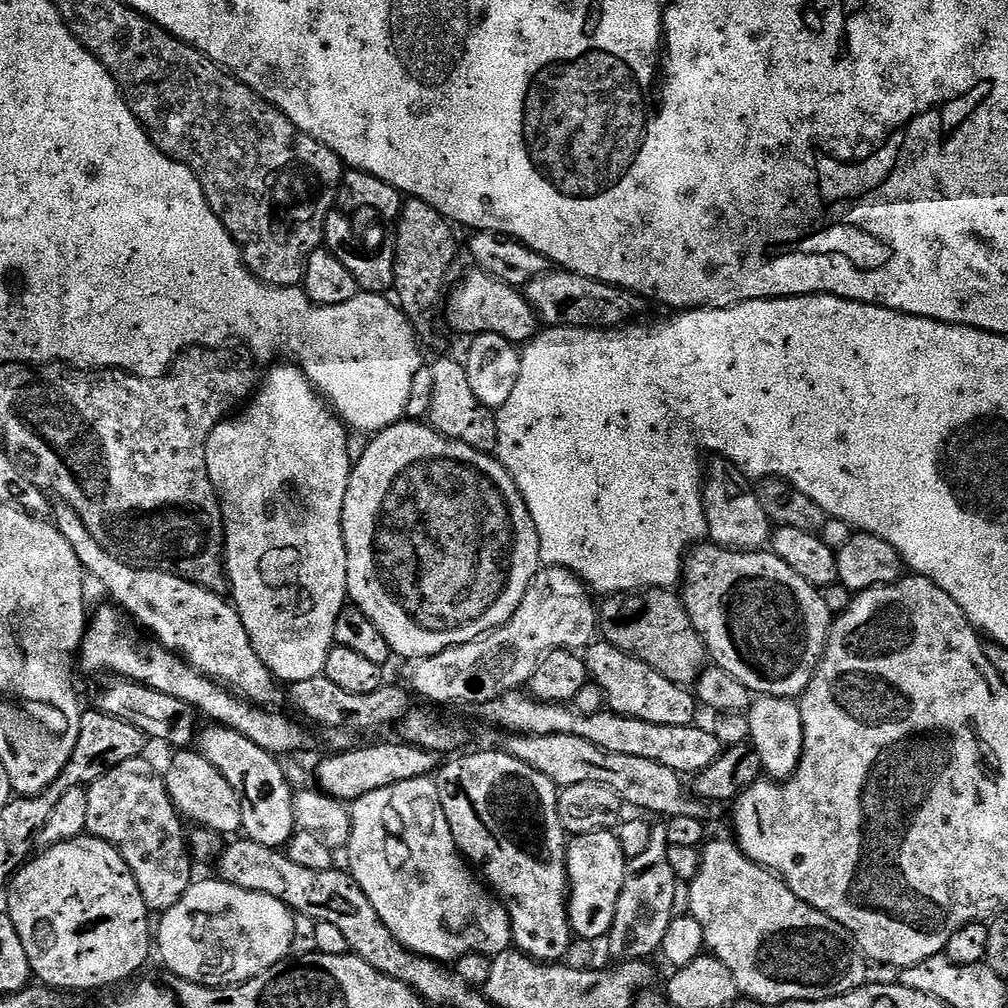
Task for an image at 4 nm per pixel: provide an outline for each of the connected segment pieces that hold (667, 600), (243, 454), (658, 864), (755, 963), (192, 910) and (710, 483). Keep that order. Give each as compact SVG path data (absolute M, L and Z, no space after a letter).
M646 588L627 594L612 594L605 600L608 601L598 608L598 632L607 643L646 662L646 666L658 670L662 678L670 678L670 682L695 685L710 657L704 647L704 637L694 630L683 599L675 591Z
M280 362L272 367L276 366L277 368L269 370L265 380L263 377L262 383L255 389L247 407L239 414L222 421L212 431L206 442L206 470L216 491L216 499L220 502L220 513L224 516L224 558L222 563L226 573L227 587L229 589L232 587L231 603L242 618L242 626L246 626L246 634L260 661L272 671L272 675L276 677L277 681L290 686L294 682L302 682L306 678L323 676L326 658L334 646L334 622L338 622L338 614L346 607L348 600L348 563L346 562L346 542L342 530L342 510L346 502L348 483L352 477L354 456L348 453L349 429L332 411L324 397L313 388L299 367L288 362Z
M655 819L651 826L649 848L639 858L629 860L622 892L614 914L614 924L606 937L606 945L616 960L649 959L663 944L664 936L675 917L676 892L679 881L671 869L667 837L668 820Z
M709 839L703 845L700 853L700 869L698 874L687 885L688 888L688 908L687 911L702 926L702 934L704 935L704 948L711 955L718 957L726 966L726 970L730 970L730 974L734 974L734 982L737 989L747 999L761 1002L768 1000L781 1000L787 1002L790 1000L825 1000L826 998L834 998L841 996L847 992L853 992L855 988L862 988L866 983L866 977L869 965L866 963L866 957L861 952L860 947L856 945L852 934L847 932L841 924L831 920L826 914L819 912L814 906L810 906L806 902L802 902L786 885L784 881L776 875L775 872L768 871L767 868L759 867L752 859L741 850L740 845L728 840L712 840Z
M197 879L182 898L159 917L154 944L173 977L211 988L244 984L270 966L289 959L297 917L278 898L230 886L225 880Z
M719 458L707 465L702 476L702 491L704 494L704 513L706 514L706 526L708 527L707 539L719 548L731 548L733 552L758 552L769 543L770 521L766 518L766 510L762 510L762 502L758 502L756 488L728 460Z

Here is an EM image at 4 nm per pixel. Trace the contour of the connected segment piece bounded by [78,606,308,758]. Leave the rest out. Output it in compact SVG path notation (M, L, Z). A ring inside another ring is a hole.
M107 606L91 613L84 629L84 641L80 644L79 663L84 663L88 672L109 672L107 675L121 680L132 680L135 684L144 684L147 688L158 690L162 694L170 694L170 698L178 698L186 702L201 717L204 716L213 725L229 728L254 742L254 746L262 746L271 756L285 758L291 752L300 752L307 742L308 736L292 720L287 720L280 710L269 710L241 700L235 692L221 687L215 680L203 676L201 672L191 668L185 660L175 652L161 648L155 642L143 644L140 640L128 636L128 624L125 613L119 607Z

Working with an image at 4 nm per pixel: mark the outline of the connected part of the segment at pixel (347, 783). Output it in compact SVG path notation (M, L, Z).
M399 742L400 744L368 744L350 748L346 752L328 754L328 757L314 768L314 780L317 780L319 791L336 800L351 802L370 794L374 790L382 790L386 786L394 786L398 782L410 782L410 778L432 776L437 771L436 752L419 745Z

